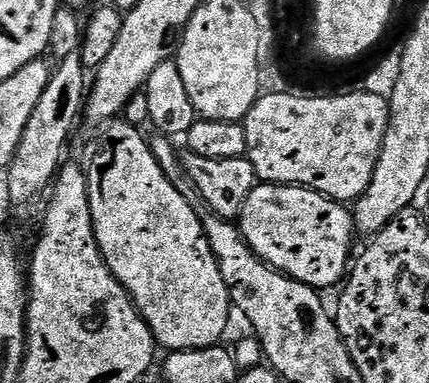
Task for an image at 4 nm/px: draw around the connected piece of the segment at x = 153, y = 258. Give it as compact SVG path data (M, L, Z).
M114 121L105 128L106 131L106 140L98 147L98 152L94 155L94 160L91 161L90 167L88 163L88 201L90 202L90 208L92 209L92 229L94 230L94 236L96 237L96 245L100 249L100 253L104 257L104 261L108 265L110 272L116 277L116 281L120 283L122 288L126 290L127 294L130 295L130 300L134 302L135 309L141 313L142 319L148 325L148 329L154 334L154 342L159 348L167 347L167 352L176 352L176 351L192 351L192 350L204 350L206 347L216 347L223 342L222 334L226 331L226 326L230 323L230 311L232 315L232 304L230 301L230 294L228 293L228 285L224 285L224 277L220 277L220 265L216 265L216 257L212 253L210 248L210 242L206 236L206 230L202 228L202 215L199 212L194 212L194 207L177 191L174 186L176 186L175 180L167 179L166 174L160 169L160 165L156 161L156 157L152 153L150 144L148 142L147 136L142 136L143 132L139 128L133 127L132 125L126 123L125 121Z

